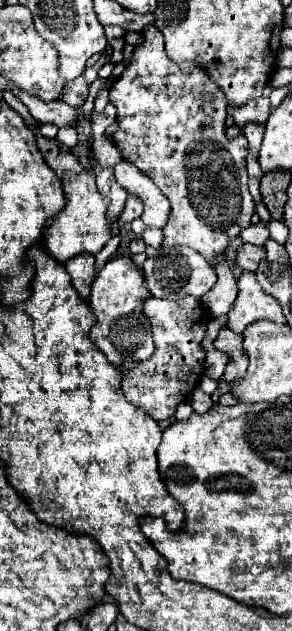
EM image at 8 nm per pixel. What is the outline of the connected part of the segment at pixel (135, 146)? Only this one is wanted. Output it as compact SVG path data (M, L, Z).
M147 25L141 31L141 45L135 47L129 65L123 75L115 79L109 89L109 99L117 107L119 129L113 135L121 155L141 169L171 201L171 217L163 229L163 245L169 247L193 247L205 259L223 253L225 247L239 235L241 229L251 225L255 203L247 187L247 139L243 135L235 139L225 137L227 103L221 89L193 63L173 63L163 47L161 33Z

